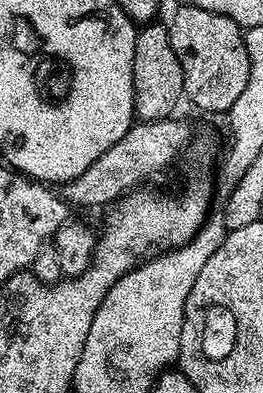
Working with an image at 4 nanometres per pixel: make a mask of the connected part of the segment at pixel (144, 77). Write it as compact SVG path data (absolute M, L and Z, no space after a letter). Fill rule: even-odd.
M150 22L140 29L135 38L135 78L136 100L133 110L138 121L168 120L174 115L177 103L182 103L185 87L183 86L183 66L179 66L179 57L171 47L169 25L165 22Z

